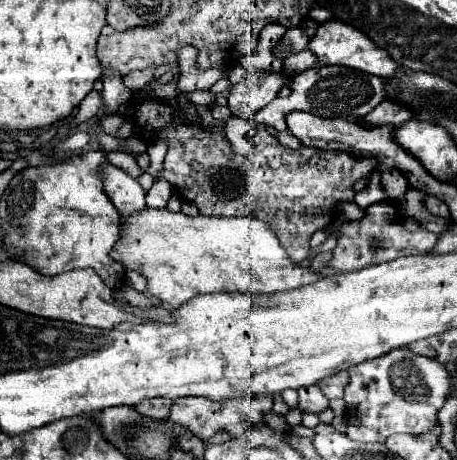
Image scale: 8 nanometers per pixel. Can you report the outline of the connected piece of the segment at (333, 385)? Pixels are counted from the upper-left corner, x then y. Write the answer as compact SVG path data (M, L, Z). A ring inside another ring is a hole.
M339 371L339 375L331 375L327 379L321 379L317 387L323 391L327 399L341 399L343 397L343 387L349 383L347 371Z

